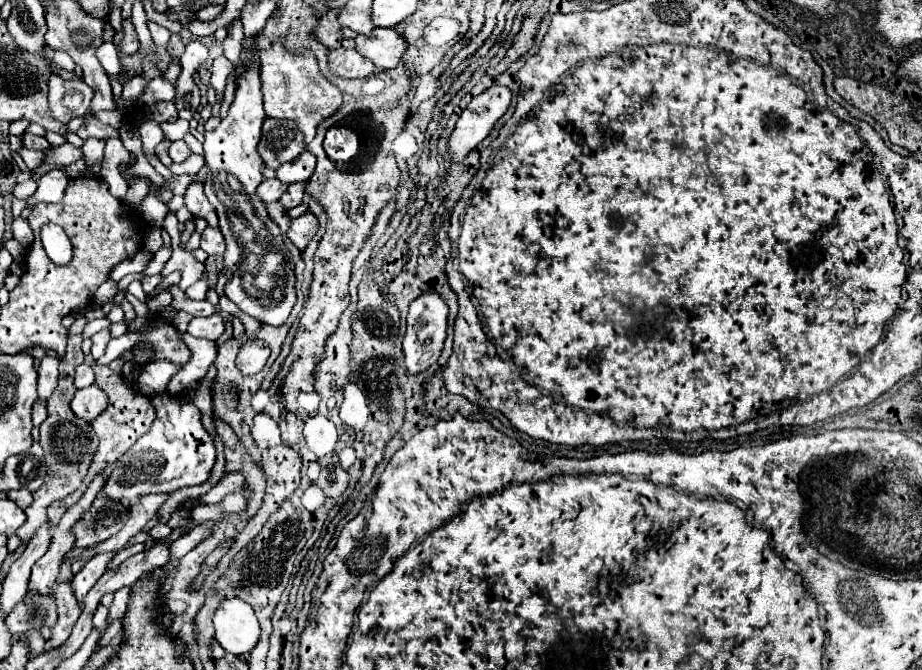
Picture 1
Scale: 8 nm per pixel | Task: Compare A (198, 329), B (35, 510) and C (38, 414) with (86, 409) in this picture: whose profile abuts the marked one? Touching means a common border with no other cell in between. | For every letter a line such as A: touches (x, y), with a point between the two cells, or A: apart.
A: apart
B: touches (73, 410)
C: apart

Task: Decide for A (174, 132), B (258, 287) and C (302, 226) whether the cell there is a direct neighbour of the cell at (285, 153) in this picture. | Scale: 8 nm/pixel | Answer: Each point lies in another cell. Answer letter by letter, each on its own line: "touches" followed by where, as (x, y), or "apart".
A: apart
B: touches (259, 142)
C: apart

